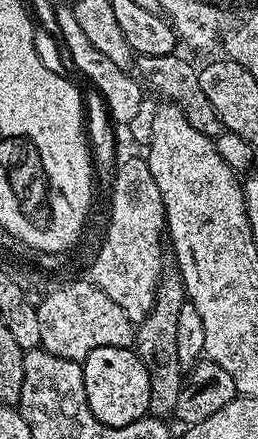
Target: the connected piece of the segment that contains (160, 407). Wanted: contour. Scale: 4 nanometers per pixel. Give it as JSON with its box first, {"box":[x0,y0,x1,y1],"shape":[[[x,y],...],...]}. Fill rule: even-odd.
{"box":[133,273,185,420],"shape":[[[177,273],[164,274],[155,291],[153,309],[137,324],[133,350],[138,355],[145,373],[149,373],[149,405],[147,415],[166,420],[174,416],[177,397],[183,388],[185,368],[177,357],[177,316],[181,314],[181,305],[185,301],[183,279]]]}

